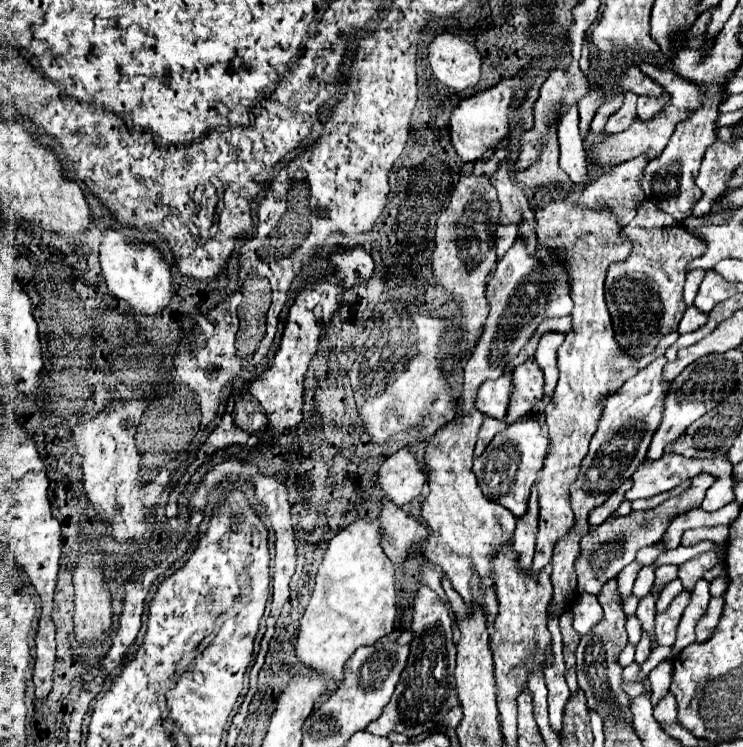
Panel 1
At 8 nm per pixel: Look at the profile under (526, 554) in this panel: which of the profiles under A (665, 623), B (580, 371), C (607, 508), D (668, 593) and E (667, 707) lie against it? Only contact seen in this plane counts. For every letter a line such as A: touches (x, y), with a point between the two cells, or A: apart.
A: apart
B: touches (538, 526)
C: apart
D: apart
E: apart

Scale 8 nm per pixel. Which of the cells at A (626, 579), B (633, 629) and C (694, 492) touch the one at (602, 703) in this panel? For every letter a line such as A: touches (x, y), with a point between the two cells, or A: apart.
A: touches (619, 597)
B: touches (626, 630)
C: touches (605, 583)

